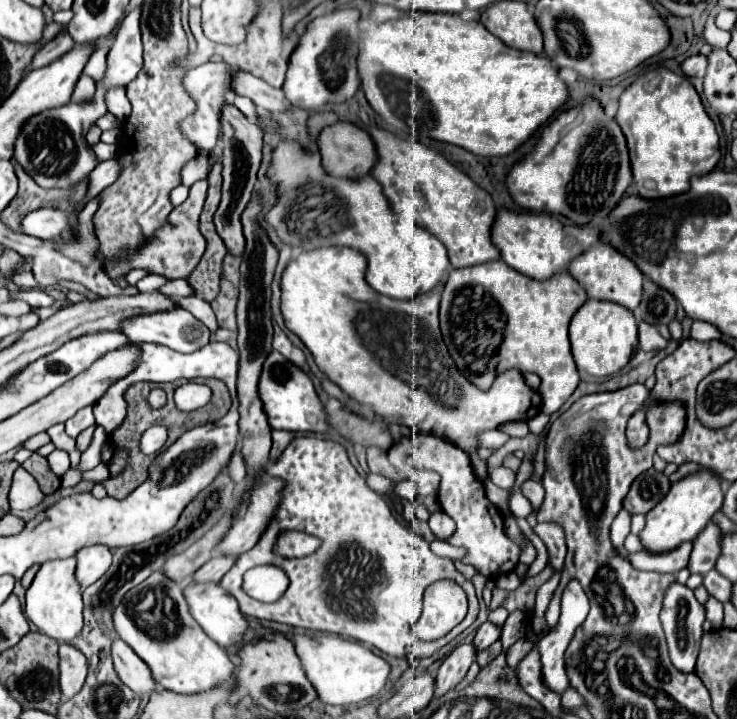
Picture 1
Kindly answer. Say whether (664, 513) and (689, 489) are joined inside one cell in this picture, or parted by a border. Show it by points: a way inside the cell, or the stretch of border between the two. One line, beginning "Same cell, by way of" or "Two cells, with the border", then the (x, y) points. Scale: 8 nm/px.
Same cell, by way of (680, 503)

